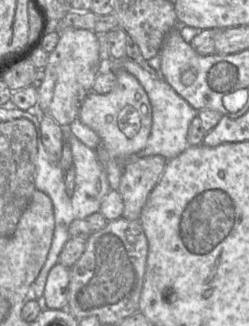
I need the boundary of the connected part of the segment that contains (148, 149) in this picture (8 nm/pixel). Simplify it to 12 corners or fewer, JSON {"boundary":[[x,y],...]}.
{"boundary":[[128,57],[102,61],[135,76],[152,106],[151,132],[136,157],[171,160],[189,146],[198,111],[167,81]]}

